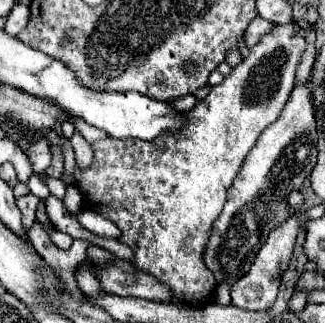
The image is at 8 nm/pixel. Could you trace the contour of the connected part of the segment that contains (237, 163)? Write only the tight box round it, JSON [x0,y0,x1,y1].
[71,22,305,306]

